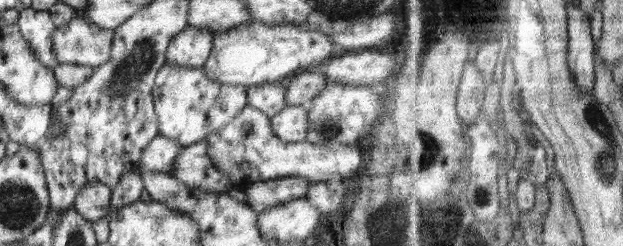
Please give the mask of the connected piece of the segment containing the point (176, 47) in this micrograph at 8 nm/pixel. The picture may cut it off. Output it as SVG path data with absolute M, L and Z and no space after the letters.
M191 25L172 38L166 50L166 60L184 67L201 69L210 57L214 33Z

